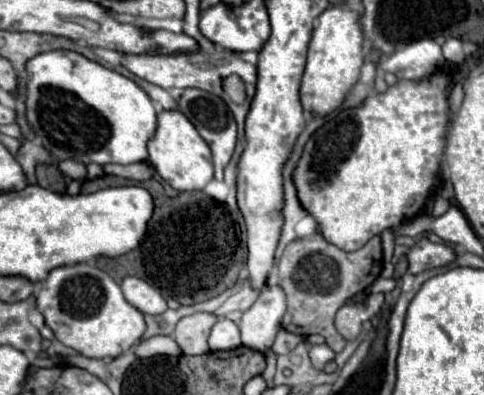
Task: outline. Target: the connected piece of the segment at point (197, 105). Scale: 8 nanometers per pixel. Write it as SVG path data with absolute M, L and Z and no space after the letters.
M186 89L182 93L182 97L178 99L178 109L188 117L188 121L198 129L202 139L210 145L216 171L218 173L224 171L224 167L228 165L228 161L234 153L234 145L236 145L236 123L234 123L230 109L226 107L226 103L214 93L208 93L202 89Z

